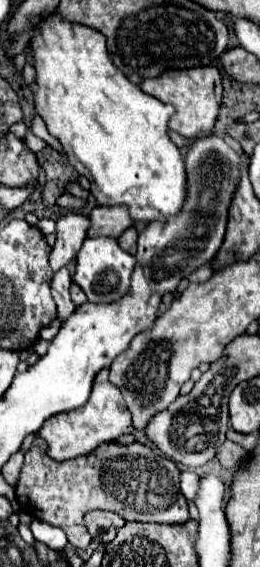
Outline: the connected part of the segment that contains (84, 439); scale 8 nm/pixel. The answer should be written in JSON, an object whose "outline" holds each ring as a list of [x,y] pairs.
{"outline":[[[103,368],[95,376],[93,392],[83,408],[71,410],[71,412],[61,412],[59,416],[51,416],[51,420],[45,420],[43,428],[39,428],[37,436],[47,442],[47,454],[53,460],[63,462],[63,460],[83,456],[87,452],[93,452],[99,444],[113,442],[115,438],[119,438],[123,434],[131,434],[135,430],[131,424],[131,414],[129,414],[127,406],[123,404],[121,390],[117,386],[111,386],[107,376],[109,376],[107,368]]]}

